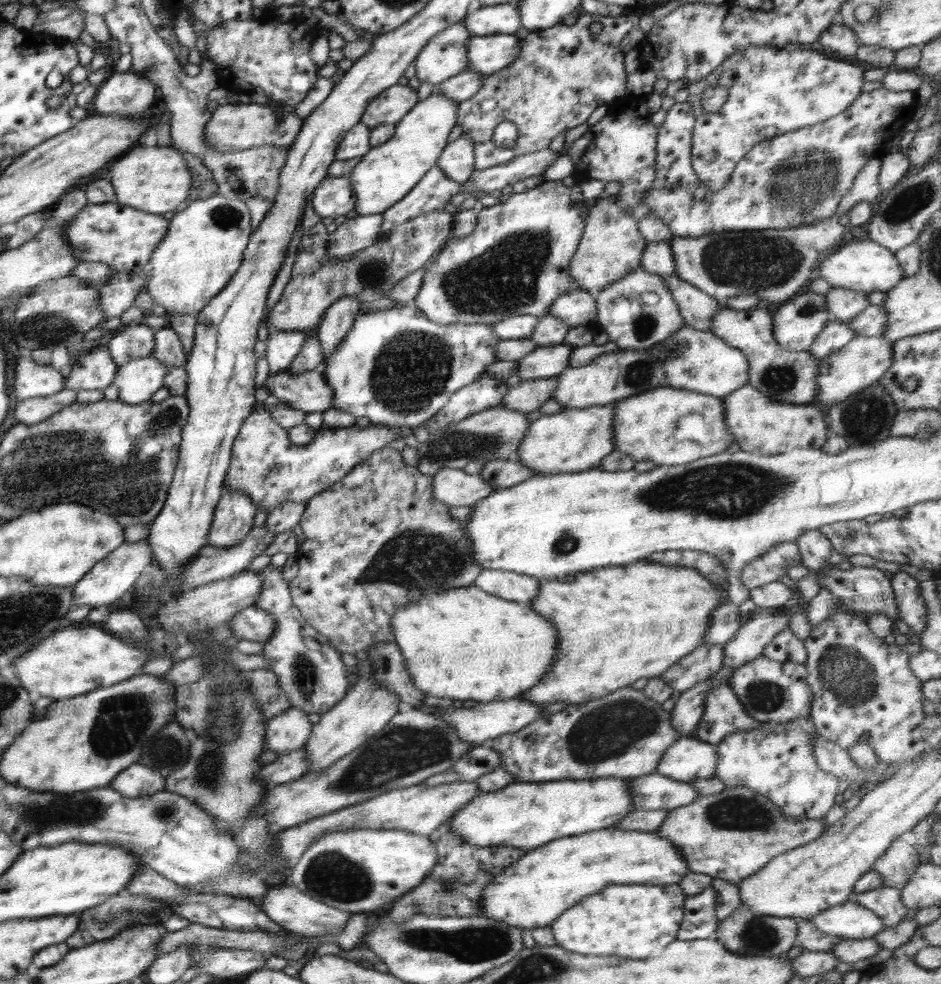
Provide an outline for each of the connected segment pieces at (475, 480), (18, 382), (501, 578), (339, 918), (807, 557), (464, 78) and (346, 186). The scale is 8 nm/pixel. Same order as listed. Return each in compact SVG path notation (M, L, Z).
M442 468L433 477L434 499L450 506L474 505L496 490L480 475L466 474L462 469Z
M24 354L17 362L13 388L18 401L48 397L65 390L64 376L52 365L34 362L29 354Z
M482 569L474 586L488 594L514 601L517 603L530 602L538 596L538 590L543 580L527 574L500 569Z
M286 884L284 887L270 888L266 893L265 900L261 903L260 911L264 912L273 922L302 936L302 938L340 934L343 931L343 926L346 926L353 915L346 910L336 910L327 906L324 902L311 898L309 894L300 892L290 884Z
M820 530L807 531L795 543L802 553L803 565L808 569L820 571L832 566L826 561L833 553L832 543L823 536Z
M466 69L436 85L435 91L440 91L440 94L444 93L446 97L458 102L464 101L472 98L482 88L482 82L484 82L486 76L484 73L474 71L474 69Z
M326 177L312 196L312 209L320 218L336 218L354 208L355 193L348 177Z

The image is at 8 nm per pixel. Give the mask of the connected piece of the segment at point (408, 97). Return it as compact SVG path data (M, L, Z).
M409 85L394 86L382 90L365 108L360 123L369 127L395 125L400 122L418 102L417 90Z

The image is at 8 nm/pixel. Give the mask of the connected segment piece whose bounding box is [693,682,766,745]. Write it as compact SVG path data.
M720 682L706 694L702 720L693 735L700 742L717 745L738 730L760 730L766 723L751 717L729 685Z

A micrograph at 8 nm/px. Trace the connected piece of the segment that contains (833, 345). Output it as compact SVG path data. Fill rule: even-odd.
M832 320L826 324L826 328L816 336L816 340L810 344L808 351L816 359L822 359L840 348L844 348L852 338L856 336L856 331L850 327L848 321Z

